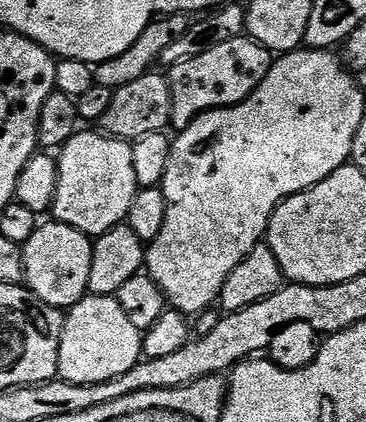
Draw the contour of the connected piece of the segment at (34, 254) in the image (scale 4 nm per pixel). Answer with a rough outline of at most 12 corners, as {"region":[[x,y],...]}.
{"region":[[55,220],[25,242],[24,282],[46,304],[88,294],[93,239]]}

